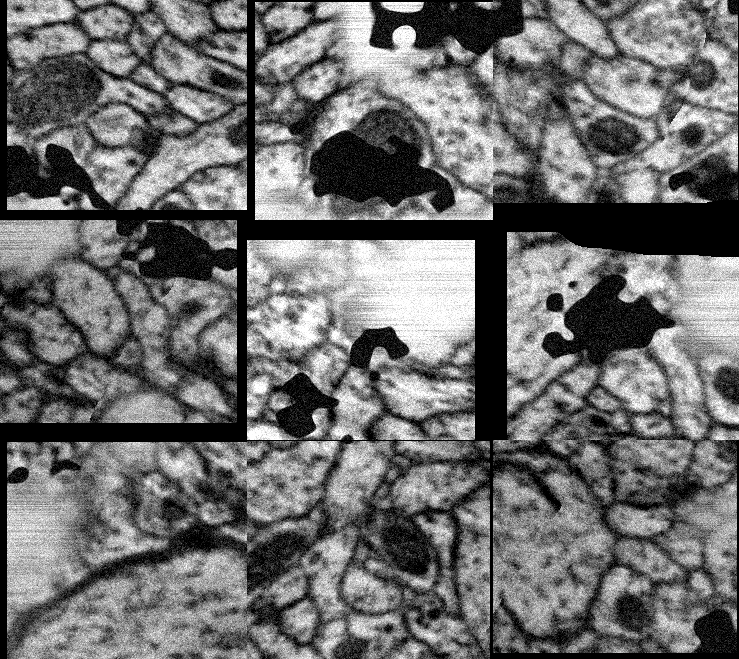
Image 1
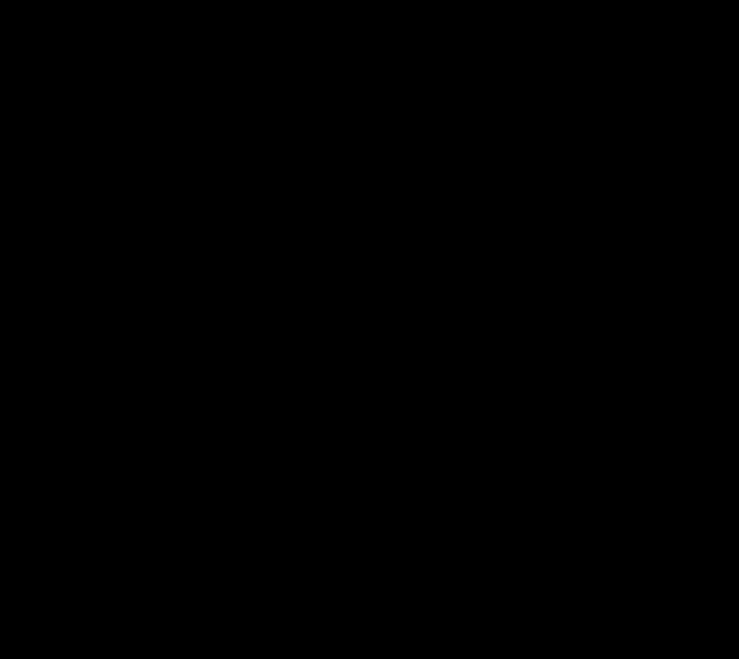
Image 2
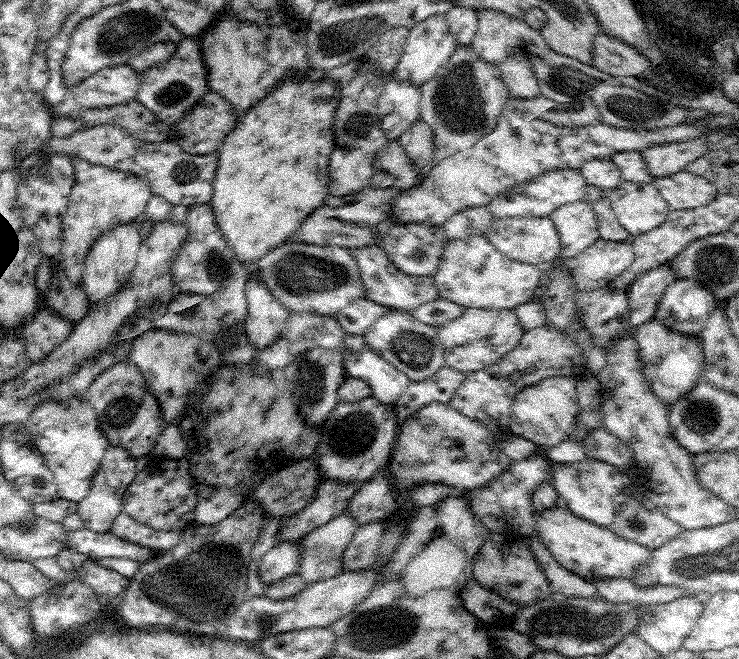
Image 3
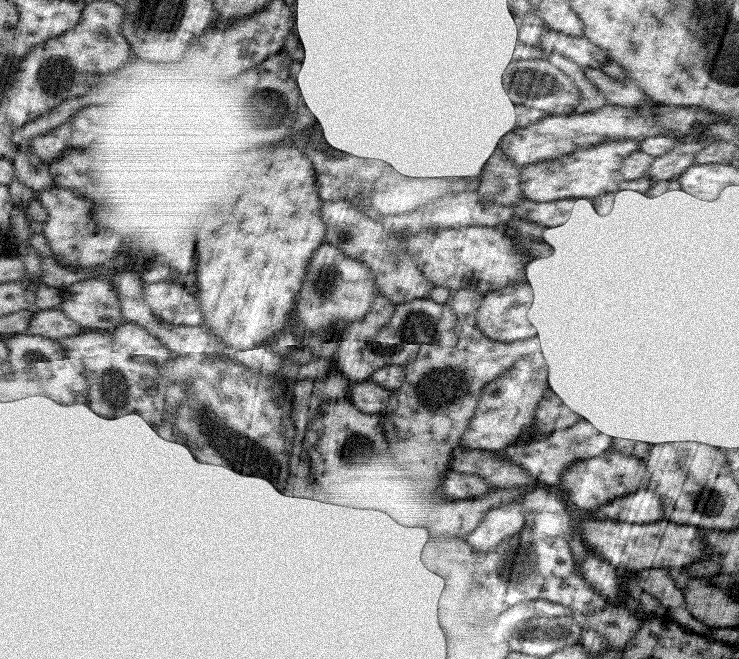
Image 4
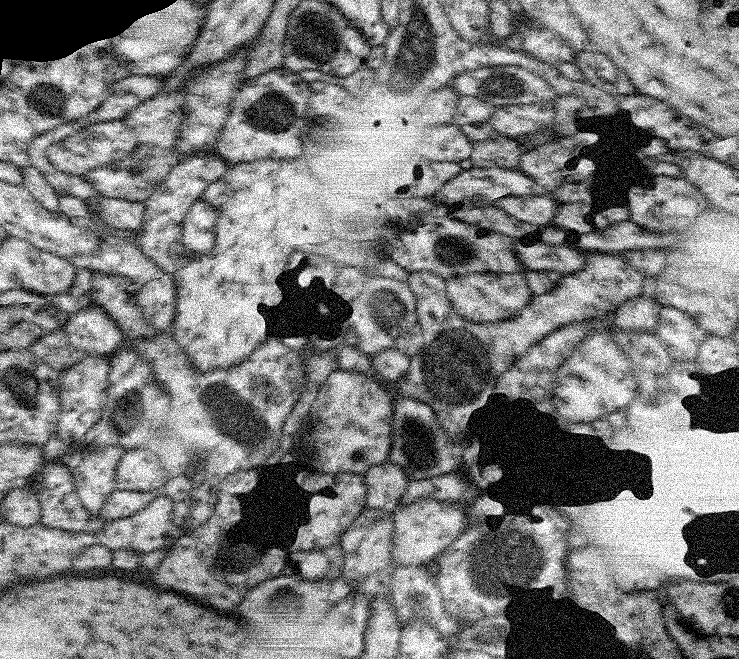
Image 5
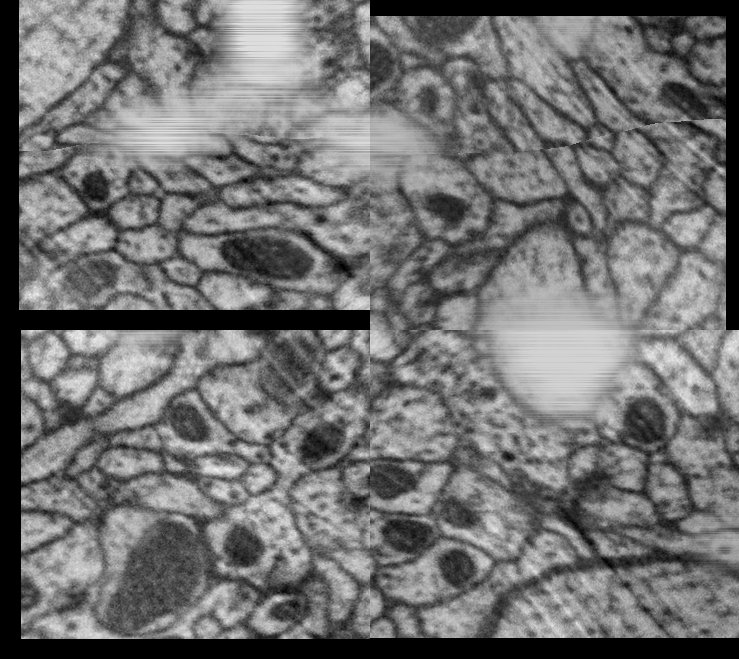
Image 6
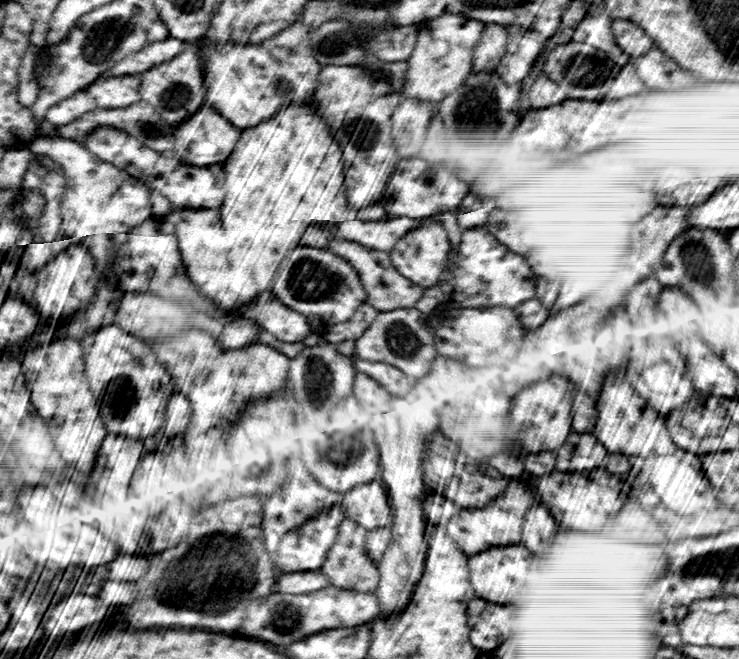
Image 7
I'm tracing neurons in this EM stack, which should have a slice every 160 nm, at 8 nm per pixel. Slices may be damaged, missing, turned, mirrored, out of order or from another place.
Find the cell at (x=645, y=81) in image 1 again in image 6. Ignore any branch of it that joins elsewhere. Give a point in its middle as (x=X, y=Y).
(x=395, y=487)

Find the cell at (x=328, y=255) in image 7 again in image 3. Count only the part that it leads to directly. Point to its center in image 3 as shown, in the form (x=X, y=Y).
(x=315, y=278)

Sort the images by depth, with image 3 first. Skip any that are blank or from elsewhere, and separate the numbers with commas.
3, 7, 4, 5, 6, 1

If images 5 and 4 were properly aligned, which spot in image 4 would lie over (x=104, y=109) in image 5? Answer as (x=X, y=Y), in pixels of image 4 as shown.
(x=98, y=94)

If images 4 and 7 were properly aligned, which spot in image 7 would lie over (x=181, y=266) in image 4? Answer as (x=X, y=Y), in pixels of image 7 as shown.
(x=151, y=261)

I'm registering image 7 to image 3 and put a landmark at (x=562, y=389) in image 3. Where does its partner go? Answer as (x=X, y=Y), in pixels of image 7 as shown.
(x=543, y=397)

